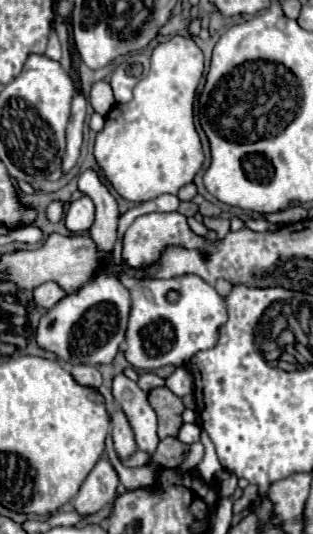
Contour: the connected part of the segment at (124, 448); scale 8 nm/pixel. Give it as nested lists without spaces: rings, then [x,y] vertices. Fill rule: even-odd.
[[[117,409],[111,417],[113,421],[113,443],[115,443],[115,451],[119,455],[119,459],[127,459],[137,451],[135,445],[135,437],[133,431],[129,427],[129,421],[125,417],[125,413],[121,409]]]

